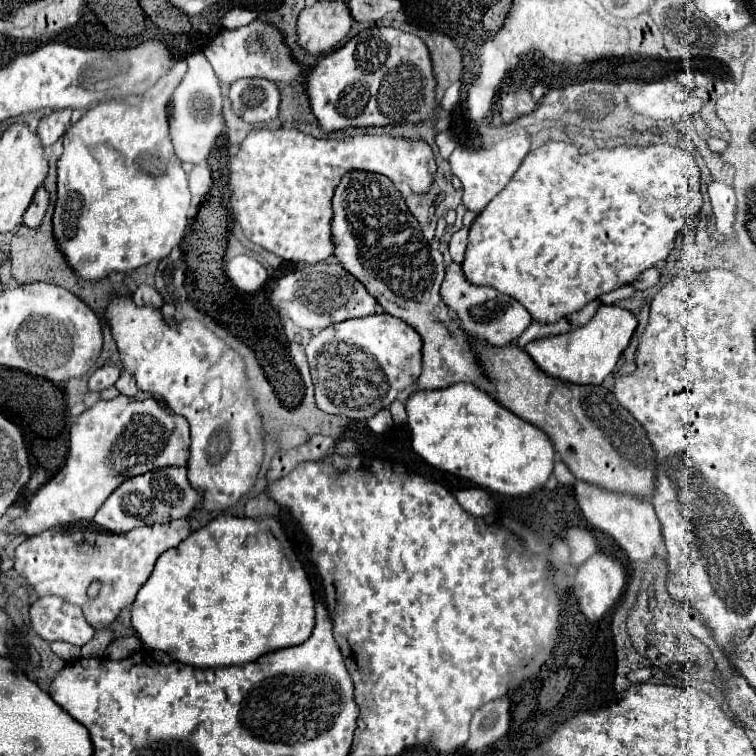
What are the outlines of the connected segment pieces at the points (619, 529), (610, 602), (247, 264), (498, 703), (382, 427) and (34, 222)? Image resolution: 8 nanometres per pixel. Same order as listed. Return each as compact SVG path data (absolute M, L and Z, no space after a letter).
M575 481L573 491L583 517L593 527L611 535L627 551L631 561L649 561L657 553L661 545L661 525L651 503L641 497L627 497L625 493L607 493L607 489L587 485L585 481Z
M597 551L575 573L575 597L579 611L597 623L619 601L625 587L625 573L617 559Z
M237 255L227 263L227 277L245 293L261 291L269 279L267 269L249 255Z
M499 697L495 701L489 701L479 709L479 713L471 719L471 737L465 745L467 751L485 751L491 747L497 739L507 735L511 723L511 699Z
M383 409L383 411L375 413L373 417L369 417L369 419L367 419L367 425L369 425L369 429L371 429L373 433L385 433L385 431L391 429L393 417L391 417L391 413L389 413L387 409Z
M39 187L39 189L35 191L35 197L33 197L27 213L23 215L23 223L25 223L27 227L39 227L45 211L47 211L47 205L49 205L49 193L47 193L43 187Z

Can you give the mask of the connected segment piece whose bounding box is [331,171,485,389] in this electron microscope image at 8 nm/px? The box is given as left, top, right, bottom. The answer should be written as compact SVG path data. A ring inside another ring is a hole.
M353 171L347 173L339 187L335 189L333 197L333 241L335 241L335 257L339 263L355 275L371 295L377 297L379 305L389 313L411 327L421 335L423 339L423 373L417 381L417 389L441 389L449 387L457 381L467 383L479 383L483 385L483 371L479 369L479 363L475 361L475 353L471 349L471 343L467 341L463 329L459 329L451 317L447 305L443 305L443 299L439 295L439 287L443 283L443 255L439 249L435 249L421 233L421 227L417 219L409 213L399 189L383 175L377 173L365 173L365 171Z

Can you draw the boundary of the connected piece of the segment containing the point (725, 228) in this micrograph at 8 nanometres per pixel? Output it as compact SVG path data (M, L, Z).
M713 181L709 183L709 199L711 199L711 207L717 219L717 229L721 233L727 235L727 239L735 237L735 229L733 229L733 221L735 221L735 193L733 187L721 183L721 181Z

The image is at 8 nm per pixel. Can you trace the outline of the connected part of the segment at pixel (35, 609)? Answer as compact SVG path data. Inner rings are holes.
M41 597L31 605L31 625L45 641L67 641L85 645L93 639L95 629L87 625L83 611L61 597Z

